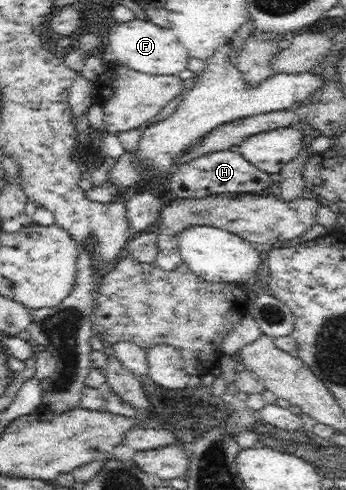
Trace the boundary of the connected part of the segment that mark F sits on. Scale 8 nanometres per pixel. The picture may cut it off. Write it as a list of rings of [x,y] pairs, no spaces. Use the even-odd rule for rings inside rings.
[[[132,19],[116,22],[110,29],[109,45],[118,64],[125,65],[137,72],[153,75],[178,75],[188,68],[190,58],[187,48],[179,41],[171,29],[155,25],[148,19]]]

